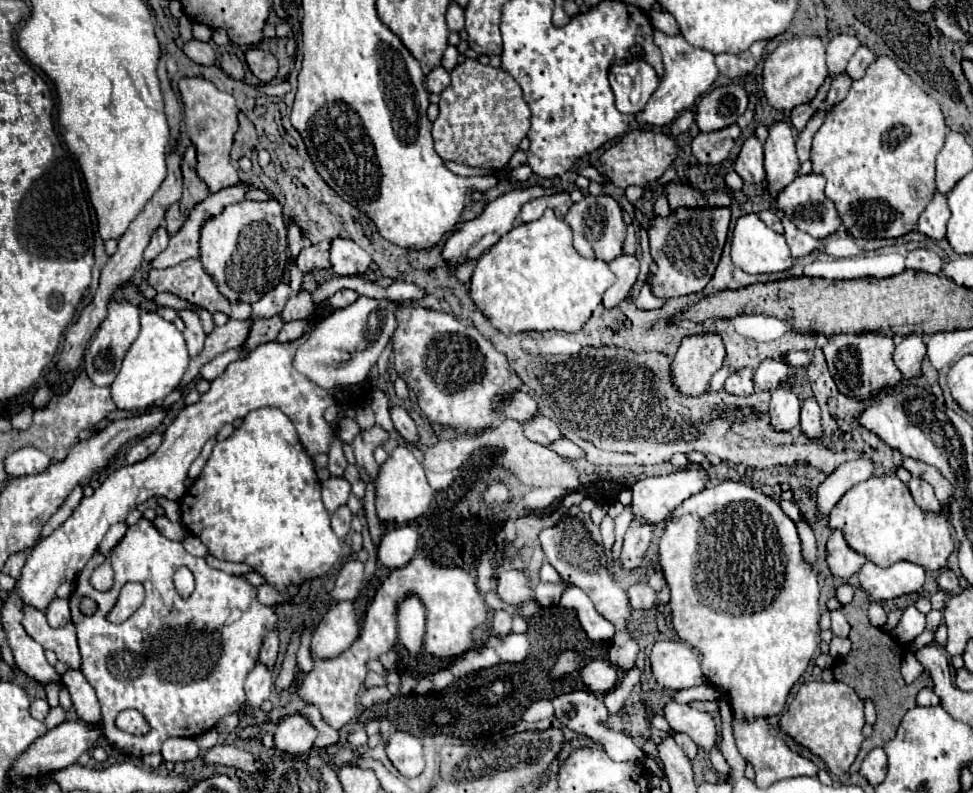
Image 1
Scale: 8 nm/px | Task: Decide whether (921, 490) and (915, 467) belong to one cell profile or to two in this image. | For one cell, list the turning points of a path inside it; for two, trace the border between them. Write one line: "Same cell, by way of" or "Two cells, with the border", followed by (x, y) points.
Two cells, with the border (913, 476), (921, 477), (932, 485), (941, 506)

